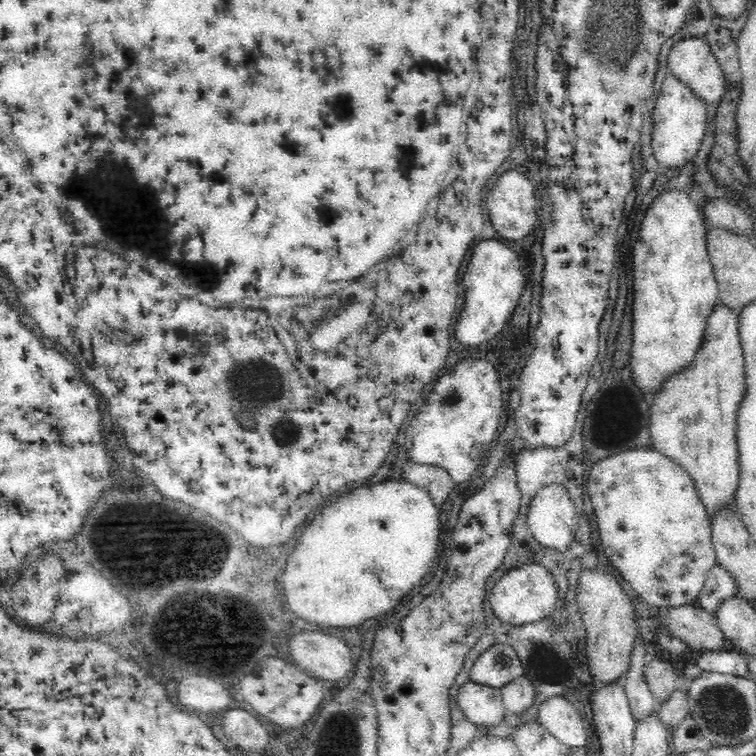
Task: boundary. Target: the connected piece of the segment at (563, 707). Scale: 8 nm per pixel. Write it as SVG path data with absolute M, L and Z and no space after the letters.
M564 696L546 697L537 707L536 719L568 747L587 744L586 726L580 722L572 702L568 702Z

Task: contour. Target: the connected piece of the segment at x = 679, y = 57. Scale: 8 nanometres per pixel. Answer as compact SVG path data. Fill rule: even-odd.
M686 38L670 47L667 58L667 72L681 82L704 104L718 104L727 86L722 69L712 54L707 42L700 38Z

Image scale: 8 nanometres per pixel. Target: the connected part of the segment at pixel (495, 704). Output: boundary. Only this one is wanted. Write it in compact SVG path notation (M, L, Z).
M468 679L462 683L457 690L457 703L460 710L466 714L466 717L478 725L496 726L506 712L503 707L503 698L501 689L498 687L488 686L487 684L480 684Z

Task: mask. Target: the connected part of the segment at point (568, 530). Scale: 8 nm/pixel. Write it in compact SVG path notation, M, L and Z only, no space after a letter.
M551 482L531 496L527 508L526 524L538 542L563 551L574 541L574 532L578 528L578 522L580 522L579 514L564 485Z

